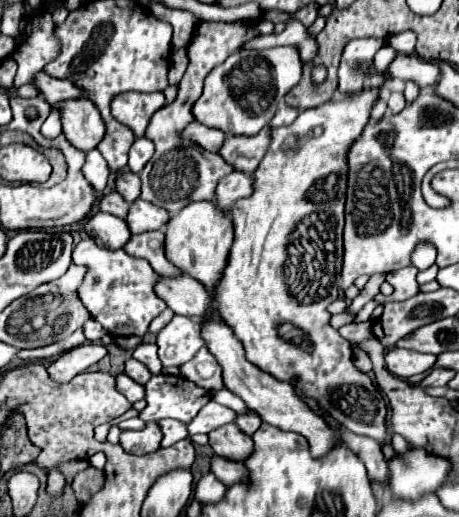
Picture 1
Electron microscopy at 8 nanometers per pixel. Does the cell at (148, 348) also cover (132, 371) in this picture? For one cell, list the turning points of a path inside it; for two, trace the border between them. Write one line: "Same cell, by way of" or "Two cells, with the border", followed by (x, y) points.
Two cells, with the border (132, 358), (137, 359), (138, 361), (140, 361), (140, 363), (146, 365), (146, 367), (148, 367), (150, 373), (152, 373), (153, 376)

